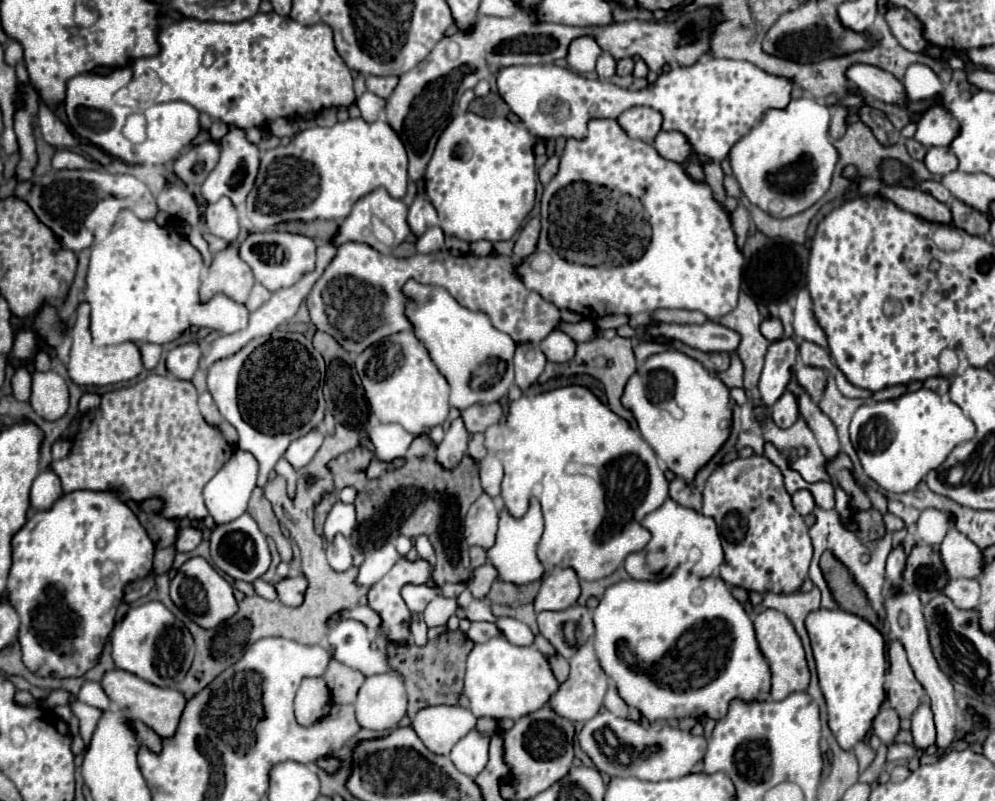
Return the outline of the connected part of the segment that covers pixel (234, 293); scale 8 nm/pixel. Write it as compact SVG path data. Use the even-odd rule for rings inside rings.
M229 247L213 257L207 279L201 285L201 299L209 301L215 293L225 293L237 303L245 303L255 277L249 265L239 257L237 247Z

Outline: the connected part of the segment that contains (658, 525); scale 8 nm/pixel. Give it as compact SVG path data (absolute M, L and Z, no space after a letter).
M671 497L659 509L655 509L647 517L643 517L641 525L651 533L651 541L647 543L647 547L643 551L631 553L625 559L625 571L633 579L639 579L639 581L667 579L681 563L685 563L685 559L693 547L697 547L701 551L701 559L693 567L693 573L699 577L711 577L723 561L723 549L721 549L719 531L717 531L715 521L711 517L703 517L695 509L687 509L687 507L679 505L677 501L671 501Z

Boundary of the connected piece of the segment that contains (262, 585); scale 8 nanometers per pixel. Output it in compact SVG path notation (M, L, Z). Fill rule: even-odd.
M257 579L257 581L253 583L253 587L255 587L255 591L257 591L261 597L265 597L265 599L269 599L269 601L275 601L275 599L277 599L277 591L275 591L275 587L273 587L271 583L265 583L263 579Z

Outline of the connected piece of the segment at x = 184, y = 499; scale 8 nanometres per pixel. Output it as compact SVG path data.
M151 373L133 387L123 387L105 393L101 397L101 405L95 411L83 415L69 457L53 461L51 467L61 479L63 493L71 493L75 489L109 491L119 495L123 503L143 503L147 499L161 499L163 517L187 517L191 521L199 521L207 517L207 507L203 503L203 487L231 459L231 453L235 453L235 445L227 443L221 431L209 425L199 413L197 389L193 387L193 383Z

